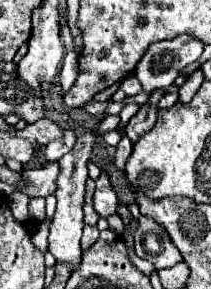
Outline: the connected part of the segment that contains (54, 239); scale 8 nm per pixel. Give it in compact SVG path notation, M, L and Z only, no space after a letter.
M109 115L105 117L99 127L93 131L87 131L85 135L77 137L75 147L63 157L59 159L61 165L61 173L57 177L57 211L55 217L51 221L49 227L49 251L55 255L55 259L59 263L81 263L81 247L79 247L79 239L81 239L81 231L83 231L83 199L85 199L85 183L89 179L87 175L87 163L95 145L95 135L103 135L109 133L113 129L119 127L119 115Z

